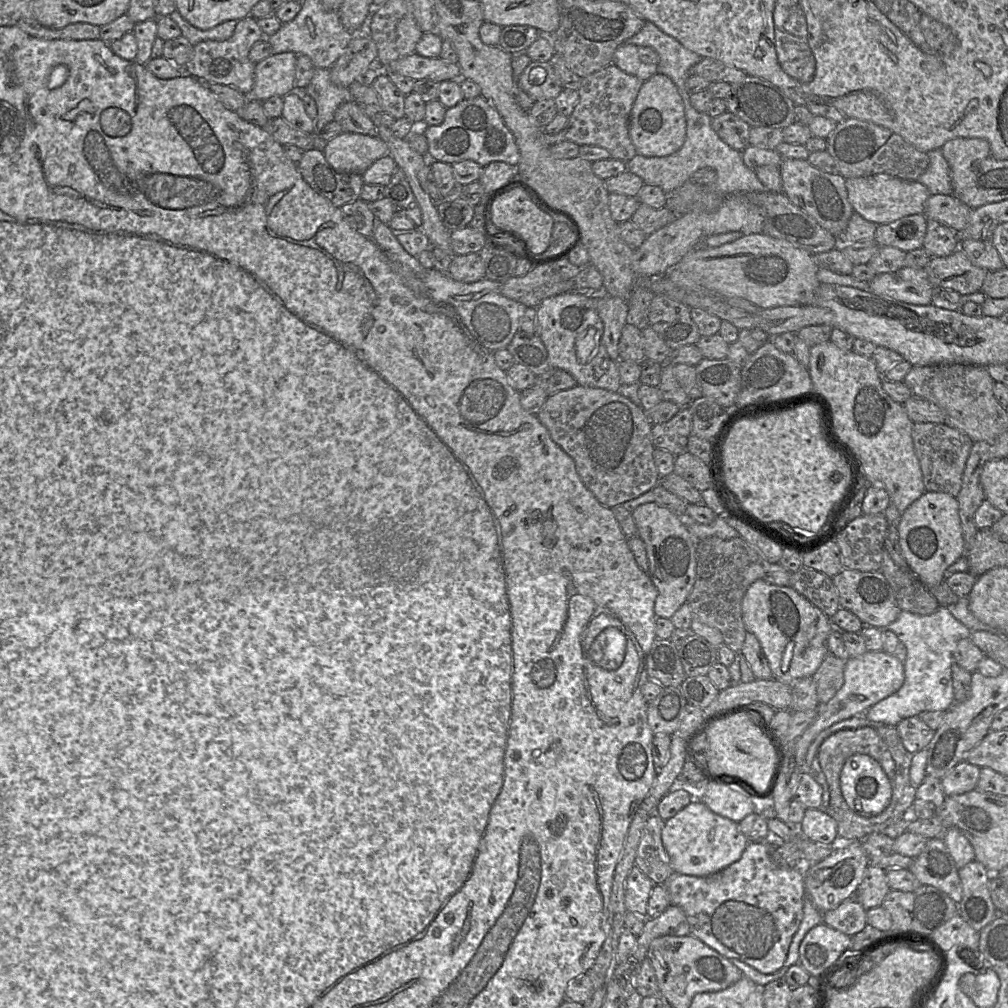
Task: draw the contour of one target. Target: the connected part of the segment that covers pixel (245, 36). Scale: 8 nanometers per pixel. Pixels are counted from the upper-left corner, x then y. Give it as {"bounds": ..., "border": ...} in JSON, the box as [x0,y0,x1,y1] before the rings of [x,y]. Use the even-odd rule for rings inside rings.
{"bounds":[183,16,264,95],"border":[[[247,16],[236,24],[233,35],[227,40],[205,40],[193,46],[193,55],[183,68],[189,74],[206,83],[221,84],[235,88],[244,95],[250,95],[254,86],[255,65],[249,58],[253,45],[264,37],[257,25],[257,19]]]}

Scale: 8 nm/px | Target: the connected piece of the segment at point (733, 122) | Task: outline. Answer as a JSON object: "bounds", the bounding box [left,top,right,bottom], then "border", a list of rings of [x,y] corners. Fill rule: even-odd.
{"bounds":[711,111,751,152],"border":[[[729,111],[712,118],[711,125],[718,136],[731,148],[742,152],[750,145],[751,126]]]}

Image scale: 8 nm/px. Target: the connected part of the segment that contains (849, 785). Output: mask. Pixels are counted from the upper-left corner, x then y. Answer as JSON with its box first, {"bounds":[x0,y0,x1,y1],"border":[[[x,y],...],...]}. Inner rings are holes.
{"bounds":[841,754,892,815],"border":[[[854,754],[844,763],[841,791],[851,809],[864,815],[883,812],[892,798],[892,784],[881,765],[871,756]]]}

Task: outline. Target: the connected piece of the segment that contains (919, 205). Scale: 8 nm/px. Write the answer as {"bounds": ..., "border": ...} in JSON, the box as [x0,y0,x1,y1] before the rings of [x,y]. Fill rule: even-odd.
{"bounds":[845,173,931,225],"border":[[[885,173],[848,178],[845,185],[854,212],[878,225],[891,223],[904,216],[923,213],[925,203],[931,195],[928,188],[917,180],[906,181]]]}

